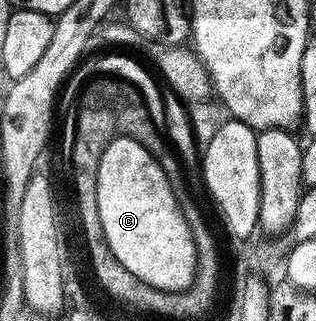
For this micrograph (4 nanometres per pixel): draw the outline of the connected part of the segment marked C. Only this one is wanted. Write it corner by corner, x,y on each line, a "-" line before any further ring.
116,138
106,148
106,152
102,152
102,160
98,164
98,216
102,220
106,244
113,256
118,260
118,264
122,264
122,268
126,268
129,272
134,272
134,276
138,276
138,280
142,280
159,290
187,290
196,275
194,236
192,235
192,230
188,227
188,222
184,219
181,199
179,197
176,199
176,197
178,197
177,191
166,180
159,161
150,152
146,152
146,148
142,148
142,144
138,144
129,138

